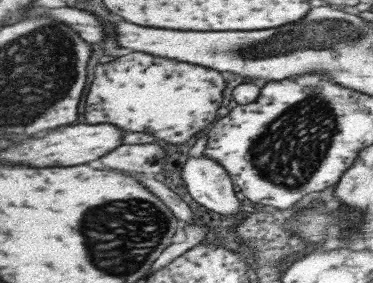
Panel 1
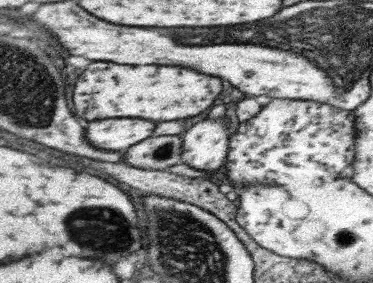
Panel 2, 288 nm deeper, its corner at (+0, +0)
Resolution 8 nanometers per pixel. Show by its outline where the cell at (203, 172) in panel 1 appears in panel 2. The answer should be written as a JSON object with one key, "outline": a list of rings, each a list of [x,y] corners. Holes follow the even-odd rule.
{"outline":[[[203,120],[181,134],[181,164],[199,172],[217,172],[223,168],[229,150],[227,120]]]}

